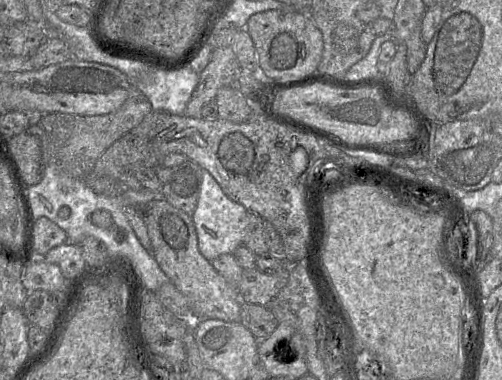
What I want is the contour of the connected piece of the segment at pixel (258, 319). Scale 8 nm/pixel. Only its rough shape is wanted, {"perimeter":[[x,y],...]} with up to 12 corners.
{"perimeter":[[242,302],[240,322],[258,341],[279,324],[270,307]]}

